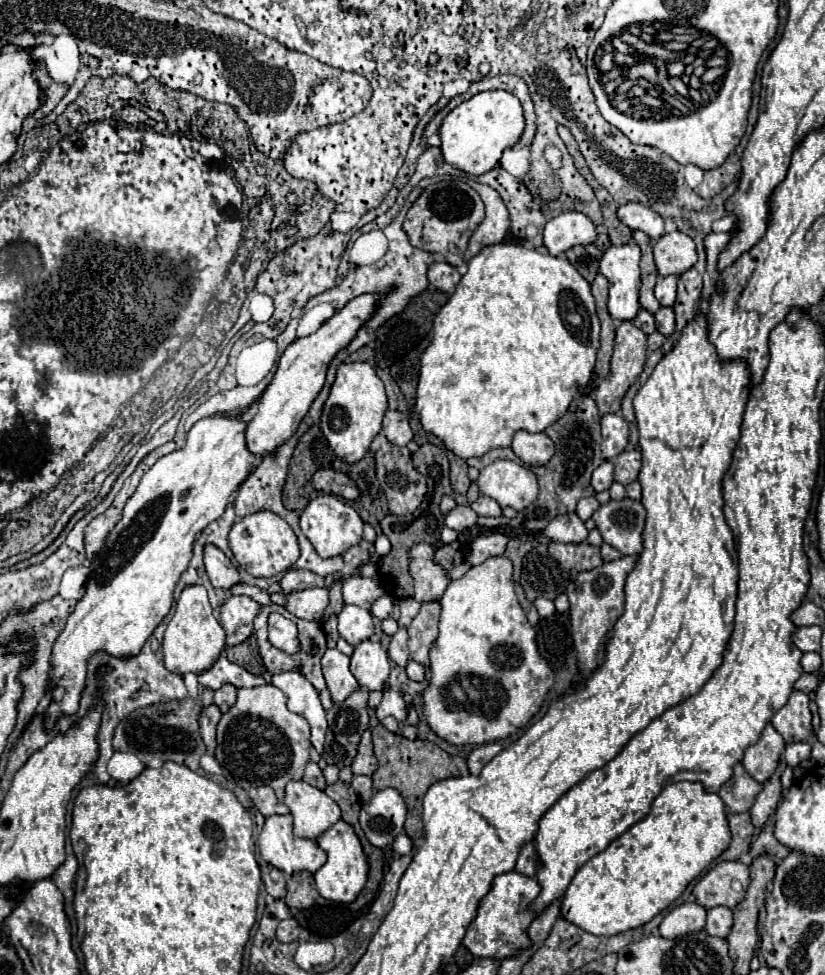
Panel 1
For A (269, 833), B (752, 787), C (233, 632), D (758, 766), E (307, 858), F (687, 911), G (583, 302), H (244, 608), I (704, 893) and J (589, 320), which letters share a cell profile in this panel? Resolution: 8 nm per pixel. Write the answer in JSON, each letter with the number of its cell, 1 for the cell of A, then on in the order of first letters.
{"A":1,"B":2,"C":3,"D":4,"E":1,"F":5,"G":6,"H":3,"I":7,"J":6}

